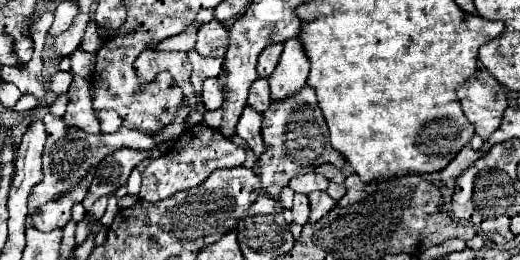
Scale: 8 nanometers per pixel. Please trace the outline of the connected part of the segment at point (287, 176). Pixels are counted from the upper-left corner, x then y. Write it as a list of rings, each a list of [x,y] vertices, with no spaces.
[[[307,85],[293,97],[271,103],[263,113],[263,139],[265,139],[265,155],[259,159],[259,173],[263,181],[265,193],[279,197],[281,189],[289,185],[289,181],[301,173],[313,171],[317,165],[331,163],[335,167],[345,167],[345,159],[337,153],[329,143],[327,123],[317,105],[313,89]]]

